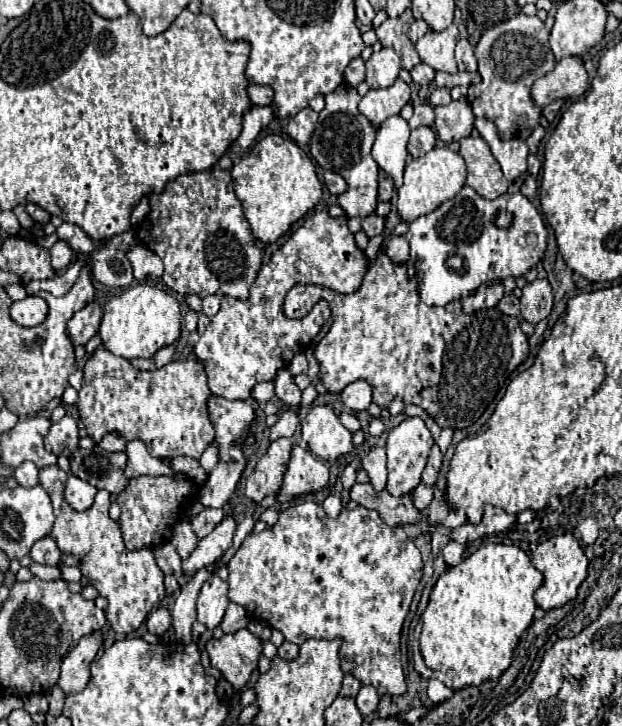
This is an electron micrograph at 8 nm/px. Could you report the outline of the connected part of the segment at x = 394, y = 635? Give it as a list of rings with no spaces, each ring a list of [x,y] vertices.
[[[301,500],[301,504],[293,504],[285,510],[281,510],[279,514],[279,522],[261,532],[261,534],[249,534],[241,548],[237,550],[237,554],[229,560],[227,564],[229,568],[229,600],[243,606],[247,610],[247,614],[255,620],[261,620],[265,624],[269,624],[271,628],[283,632],[285,640],[287,642],[293,642],[293,644],[303,644],[305,640],[309,638],[341,638],[343,644],[341,644],[341,668],[345,674],[353,674],[361,684],[371,684],[377,688],[379,696],[383,694],[391,694],[391,696],[401,696],[405,694],[407,690],[407,684],[405,684],[405,674],[403,674],[403,668],[401,668],[401,660],[399,660],[399,638],[401,638],[401,626],[403,626],[403,620],[405,616],[409,614],[409,606],[411,606],[411,600],[413,600],[413,594],[419,586],[419,580],[423,576],[423,562],[421,562],[421,552],[417,550],[417,546],[413,544],[413,540],[403,532],[401,526],[387,526],[379,514],[375,510],[367,510],[363,506],[357,506],[355,510],[343,510],[339,514],[339,518],[331,520],[323,508],[311,500]]]

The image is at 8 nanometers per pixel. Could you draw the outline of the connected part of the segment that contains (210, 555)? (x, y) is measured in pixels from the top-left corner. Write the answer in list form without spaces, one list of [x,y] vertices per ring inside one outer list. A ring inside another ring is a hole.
[[[227,516],[211,534],[201,538],[197,548],[193,550],[193,554],[183,560],[183,574],[195,576],[201,568],[219,560],[231,548],[235,530],[237,530],[235,520],[231,516]]]

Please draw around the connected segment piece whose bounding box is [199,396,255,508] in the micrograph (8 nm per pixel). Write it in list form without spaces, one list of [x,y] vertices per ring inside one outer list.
[[[211,396],[209,398],[209,418],[211,418],[215,432],[217,432],[215,442],[219,446],[219,464],[211,470],[209,482],[201,488],[199,502],[205,508],[221,508],[231,498],[231,494],[235,492],[235,486],[237,486],[237,482],[245,470],[245,456],[243,456],[241,442],[245,440],[245,436],[253,424],[255,412],[253,412],[253,406],[249,402],[225,400],[221,396]]]

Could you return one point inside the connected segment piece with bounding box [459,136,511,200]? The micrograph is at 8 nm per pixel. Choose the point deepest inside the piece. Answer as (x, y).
(484, 175)

